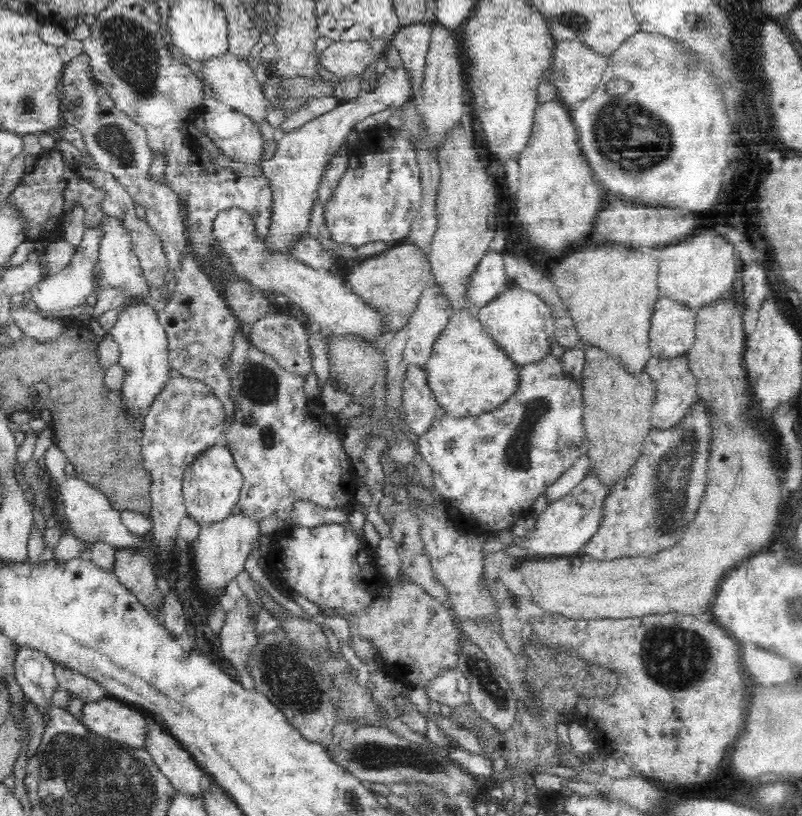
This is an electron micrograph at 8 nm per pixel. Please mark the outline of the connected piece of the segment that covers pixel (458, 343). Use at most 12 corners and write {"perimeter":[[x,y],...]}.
{"perimeter":[[473,310],[452,314],[423,368],[440,413],[480,416],[519,369]]}

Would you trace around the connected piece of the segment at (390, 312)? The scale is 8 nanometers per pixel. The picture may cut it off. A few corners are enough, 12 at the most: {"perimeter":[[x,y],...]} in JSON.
{"perimeter":[[403,241],[343,277],[397,333],[431,279],[428,258]]}

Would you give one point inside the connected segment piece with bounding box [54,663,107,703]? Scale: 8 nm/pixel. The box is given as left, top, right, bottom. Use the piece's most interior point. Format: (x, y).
(80, 686)

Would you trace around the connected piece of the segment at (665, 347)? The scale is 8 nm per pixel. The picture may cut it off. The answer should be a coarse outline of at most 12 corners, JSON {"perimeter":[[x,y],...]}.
{"perimeter":[[659,296],[649,332],[653,356],[685,356],[697,313]]}

